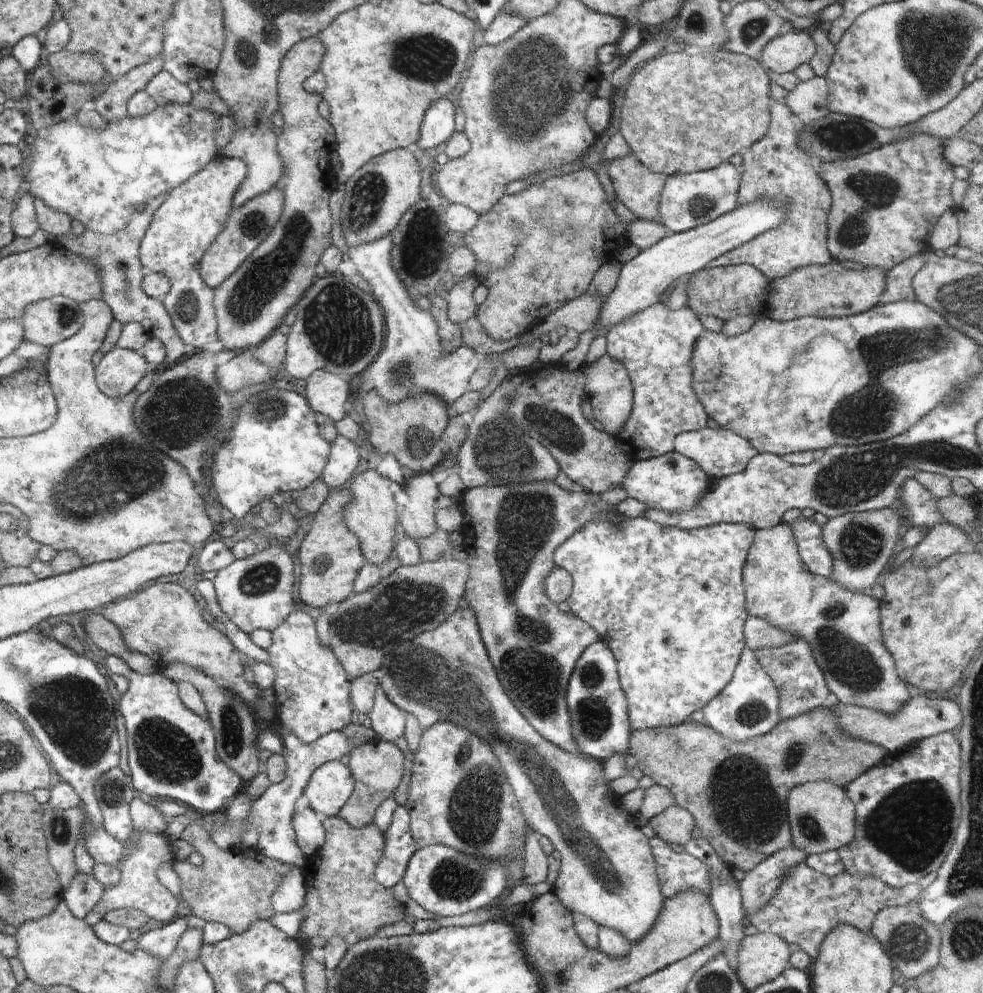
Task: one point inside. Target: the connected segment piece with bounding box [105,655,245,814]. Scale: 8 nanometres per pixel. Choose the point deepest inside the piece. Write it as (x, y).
(171, 753)

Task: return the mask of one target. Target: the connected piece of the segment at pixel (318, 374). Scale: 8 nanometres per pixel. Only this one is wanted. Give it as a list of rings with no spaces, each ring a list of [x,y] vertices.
[[[316,370],[306,378],[306,399],[310,406],[334,422],[347,416],[344,404],[348,400],[348,394],[348,384],[342,377],[330,374],[329,371]]]

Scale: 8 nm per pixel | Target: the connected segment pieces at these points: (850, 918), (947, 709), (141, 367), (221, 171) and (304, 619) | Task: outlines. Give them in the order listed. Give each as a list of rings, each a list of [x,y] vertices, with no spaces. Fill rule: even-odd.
[[[804,862],[790,871],[776,896],[762,910],[750,915],[746,924],[751,923],[760,932],[776,934],[788,944],[800,946],[814,960],[820,943],[838,923],[848,923],[858,930],[869,932],[880,910],[916,903],[921,894],[918,883],[897,889],[878,877],[855,877],[845,870],[836,876],[827,877]]]
[[[913,694],[896,712],[886,714],[879,710],[867,709],[856,705],[838,704],[832,707],[839,716],[841,729],[851,737],[874,743],[895,752],[904,745],[925,739],[946,731],[954,731],[963,719],[961,708],[956,701],[935,699],[926,695]]]
[[[115,347],[95,368],[97,385],[112,398],[135,390],[151,367],[140,352]]]
[[[215,156],[213,161],[208,162],[198,174],[194,174],[189,182],[170,192],[170,198],[152,214],[150,228],[146,230],[139,248],[139,260],[144,271],[154,274],[164,274],[169,278],[172,289],[164,298],[165,310],[169,312],[170,320],[173,322],[174,330],[180,336],[186,346],[192,346],[192,350],[200,352],[204,346],[212,343],[219,344],[217,332],[216,306],[212,306],[212,288],[206,286],[204,280],[198,274],[196,264],[206,253],[206,250],[217,240],[222,233],[222,226],[225,226],[226,218],[229,218],[232,208],[232,198],[235,198],[236,190],[241,189],[242,182],[245,182],[249,170],[246,163],[226,156]]]
[[[294,610],[284,622],[271,631],[272,644],[266,648],[267,665],[276,670],[276,684],[271,687],[274,698],[276,721],[272,723],[279,730],[290,730],[302,744],[312,744],[318,738],[334,731],[344,731],[350,724],[350,698],[348,698],[348,676],[342,670],[341,662],[333,651],[321,644],[316,629],[316,621],[305,612]]]

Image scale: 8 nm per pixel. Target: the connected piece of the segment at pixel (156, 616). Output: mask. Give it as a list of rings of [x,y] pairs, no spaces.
[[[158,583],[134,592],[132,597],[112,601],[101,608],[100,614],[122,632],[122,638],[130,650],[150,656],[160,668],[186,664],[198,672],[204,672],[204,676],[214,678],[218,686],[230,690],[244,704],[252,706],[260,692],[258,685],[248,684],[244,680],[242,662],[238,658],[237,648],[232,646],[233,642],[224,638],[224,634],[214,626],[210,626],[208,632],[208,622],[204,620],[202,607],[197,601],[188,588],[179,584]]]

